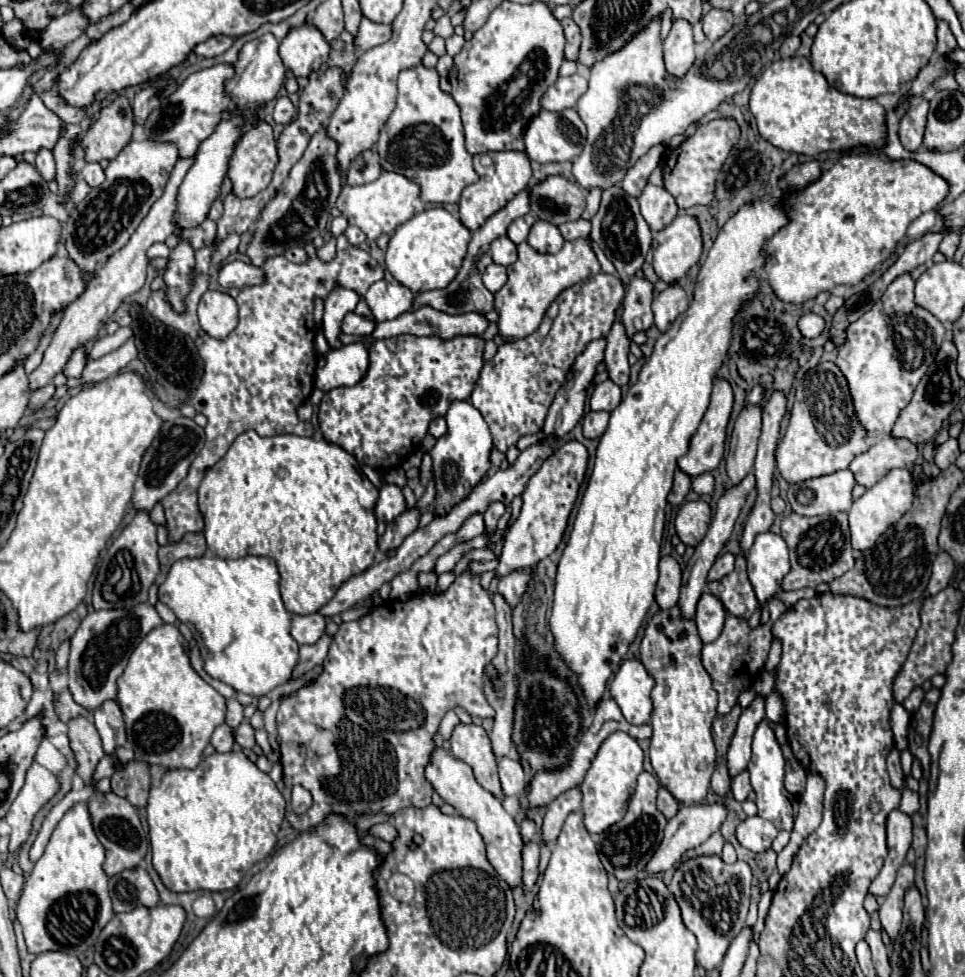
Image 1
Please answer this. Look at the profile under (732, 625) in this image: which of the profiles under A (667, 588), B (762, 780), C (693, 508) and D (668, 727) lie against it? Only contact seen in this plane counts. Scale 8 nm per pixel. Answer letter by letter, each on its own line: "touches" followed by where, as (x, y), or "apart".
A: apart
B: apart
C: apart
D: touches (710, 678)

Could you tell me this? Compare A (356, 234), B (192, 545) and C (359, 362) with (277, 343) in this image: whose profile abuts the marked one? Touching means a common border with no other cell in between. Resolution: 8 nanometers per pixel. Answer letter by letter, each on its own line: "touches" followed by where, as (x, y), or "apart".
A: touches (349, 242)
B: touches (185, 535)
C: touches (313, 343)

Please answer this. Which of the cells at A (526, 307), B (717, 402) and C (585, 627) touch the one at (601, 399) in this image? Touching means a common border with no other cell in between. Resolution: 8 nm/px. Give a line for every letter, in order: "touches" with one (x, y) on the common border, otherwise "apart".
A: apart
B: apart
C: touches (615, 406)

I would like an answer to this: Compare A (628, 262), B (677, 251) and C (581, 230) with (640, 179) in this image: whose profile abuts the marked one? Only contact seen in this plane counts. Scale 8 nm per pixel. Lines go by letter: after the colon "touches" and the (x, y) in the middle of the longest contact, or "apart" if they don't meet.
A: touches (627, 192)
B: apart
C: apart

